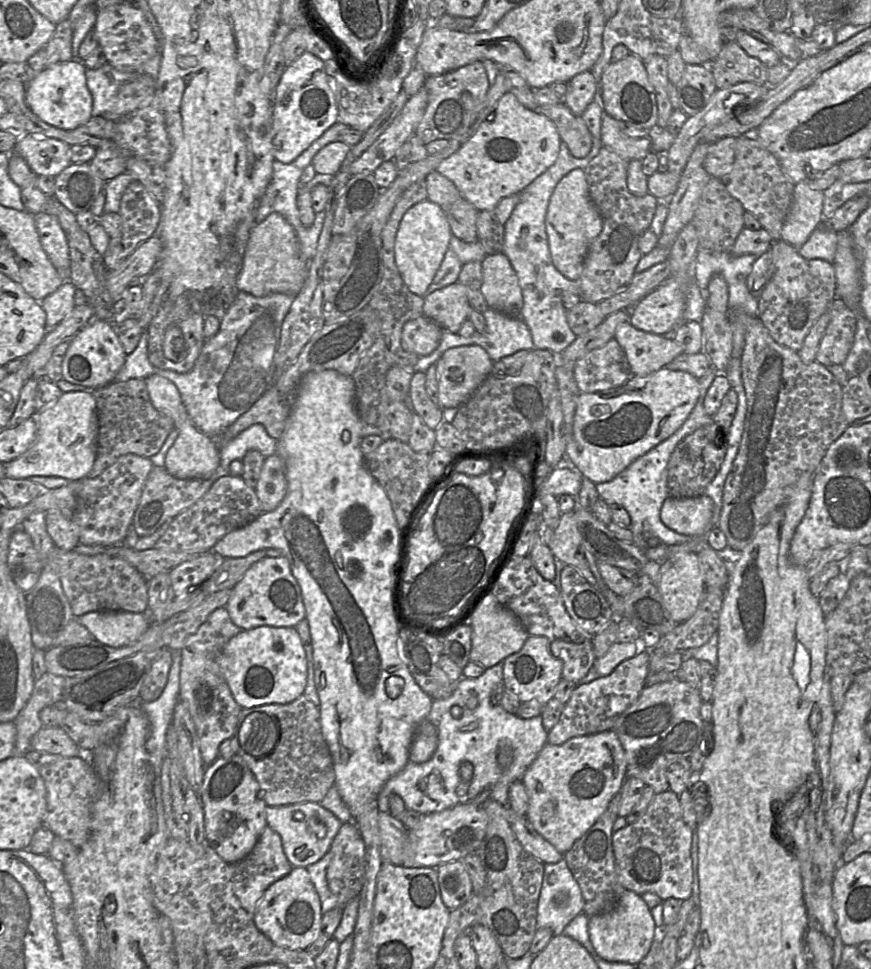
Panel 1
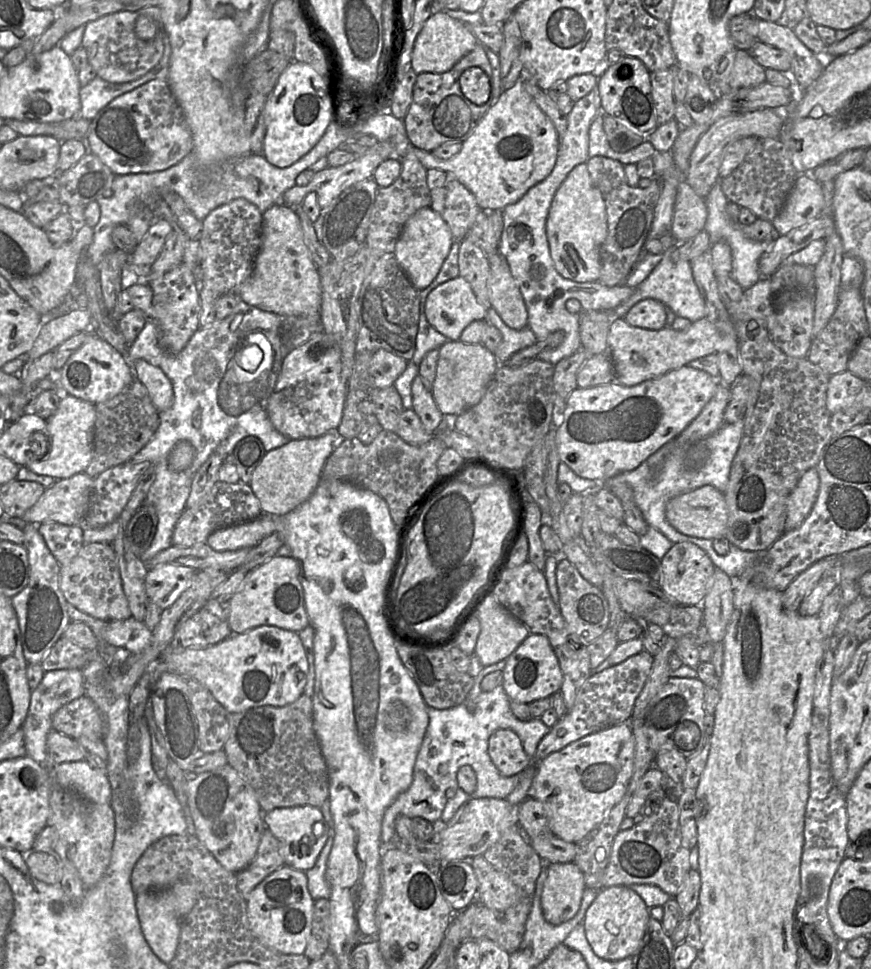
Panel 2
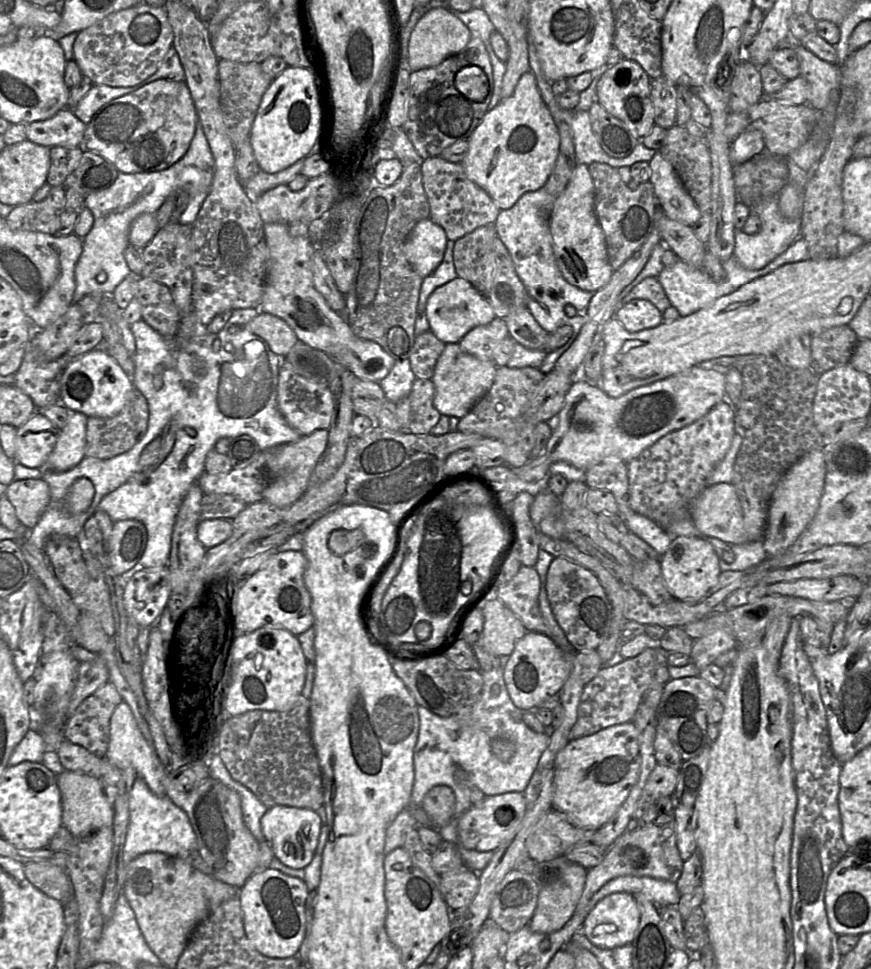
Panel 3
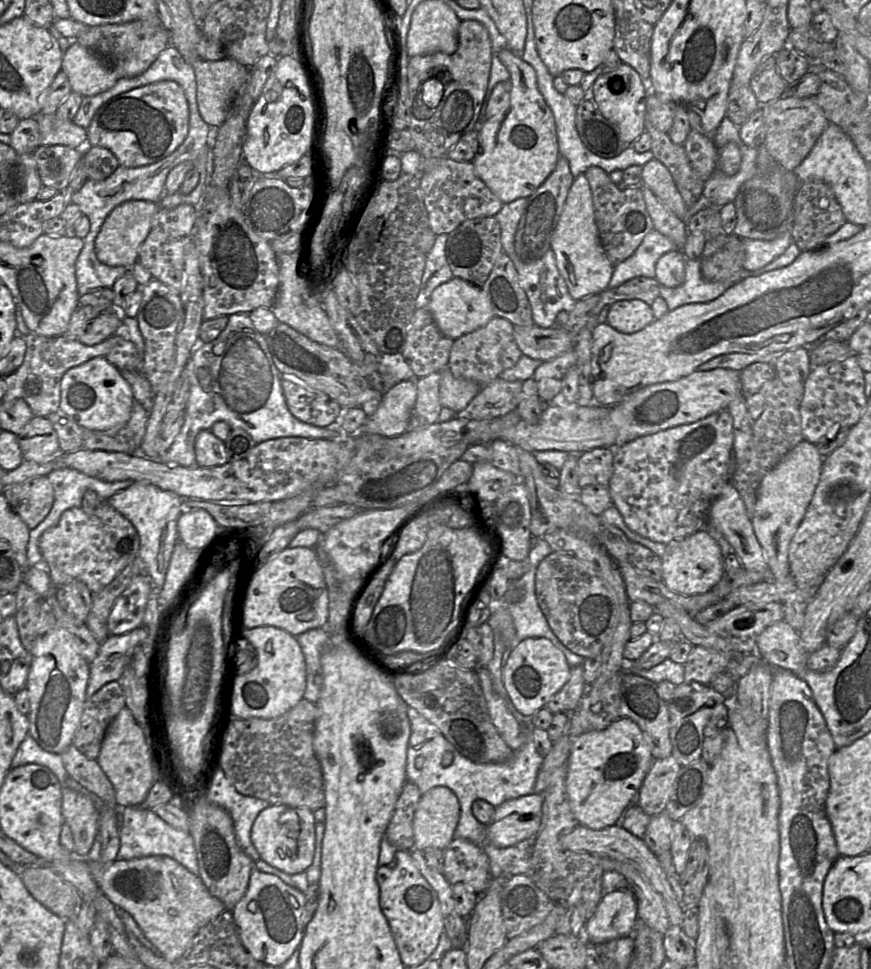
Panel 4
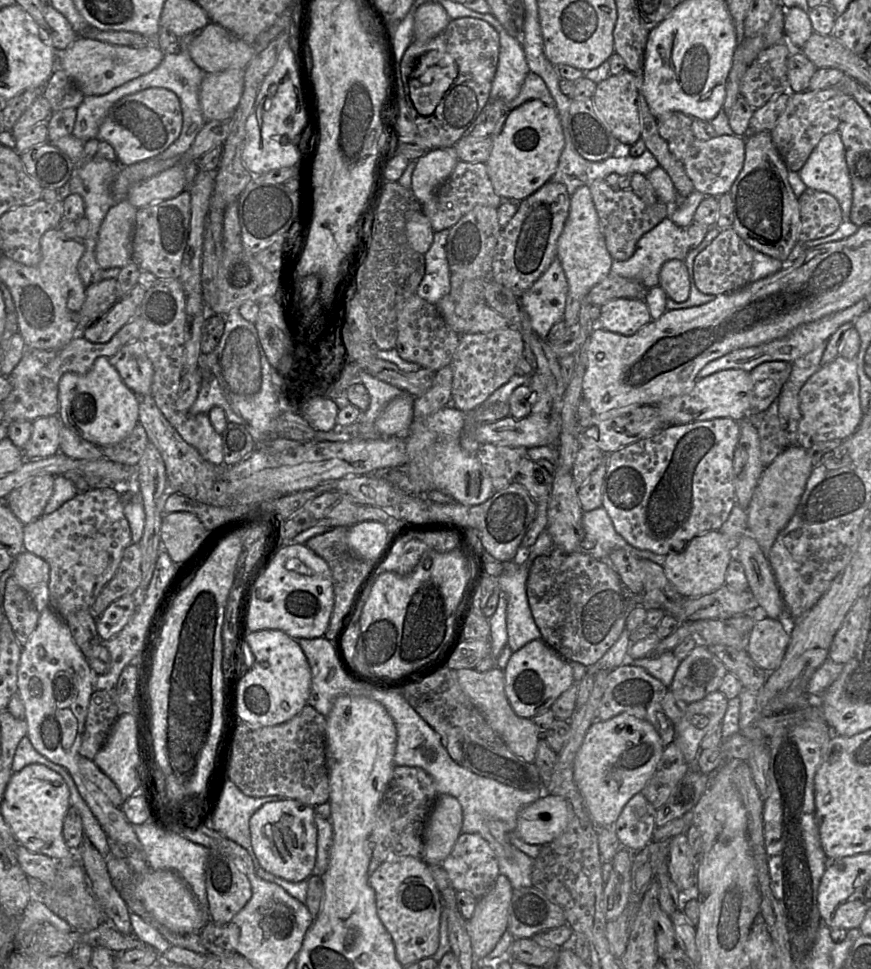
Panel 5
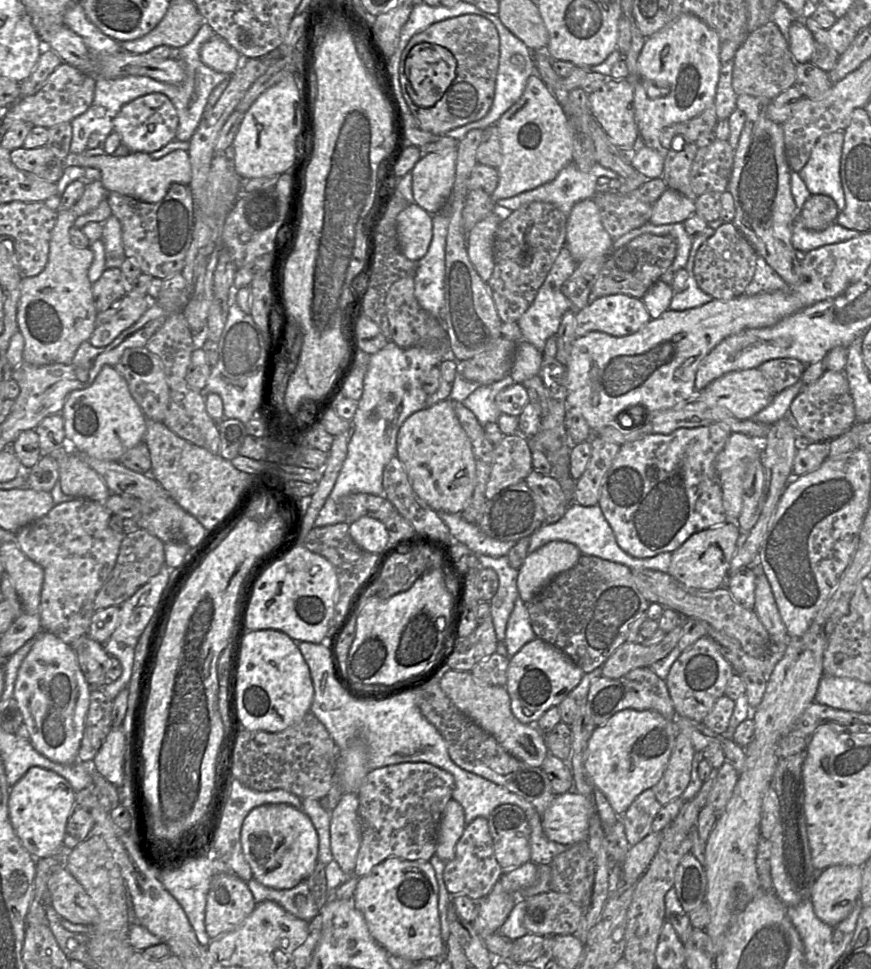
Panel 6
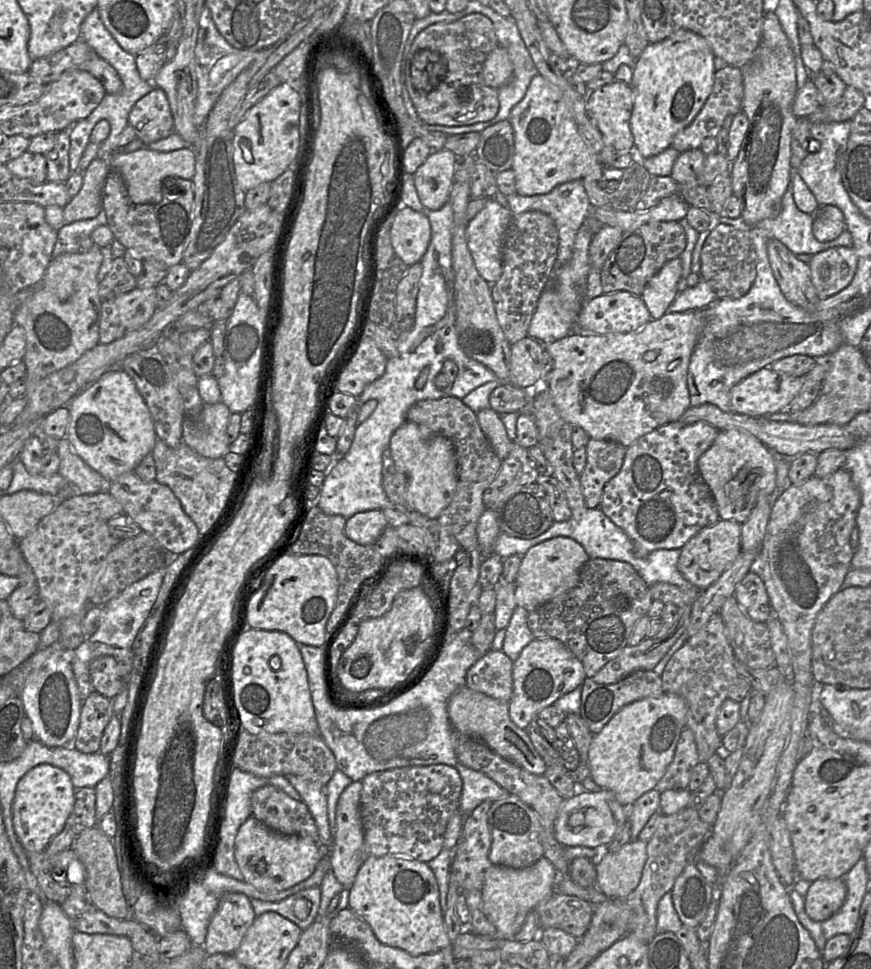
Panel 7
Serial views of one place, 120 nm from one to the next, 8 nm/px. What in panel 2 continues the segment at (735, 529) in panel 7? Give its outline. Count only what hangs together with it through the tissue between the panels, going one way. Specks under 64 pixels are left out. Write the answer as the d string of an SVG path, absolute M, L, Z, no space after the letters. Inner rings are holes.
M691 542L674 543L661 559L661 590L677 605L702 605L714 578L716 567L700 547Z

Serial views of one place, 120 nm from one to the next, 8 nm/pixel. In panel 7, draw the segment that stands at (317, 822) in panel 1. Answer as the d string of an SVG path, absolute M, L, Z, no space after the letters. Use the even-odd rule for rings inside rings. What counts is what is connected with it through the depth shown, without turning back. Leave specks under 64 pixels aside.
M250 816L240 826L235 839L235 859L244 875L244 881L263 892L281 892L305 881L315 871L320 860L327 855L330 855L330 848L320 844L320 841L278 833L254 816Z

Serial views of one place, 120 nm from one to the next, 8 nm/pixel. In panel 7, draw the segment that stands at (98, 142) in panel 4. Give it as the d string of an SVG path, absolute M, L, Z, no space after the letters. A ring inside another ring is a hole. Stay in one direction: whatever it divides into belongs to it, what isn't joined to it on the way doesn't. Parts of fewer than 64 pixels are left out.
M154 87L138 100L129 113L128 125L136 130L145 146L174 132L173 116L165 92Z

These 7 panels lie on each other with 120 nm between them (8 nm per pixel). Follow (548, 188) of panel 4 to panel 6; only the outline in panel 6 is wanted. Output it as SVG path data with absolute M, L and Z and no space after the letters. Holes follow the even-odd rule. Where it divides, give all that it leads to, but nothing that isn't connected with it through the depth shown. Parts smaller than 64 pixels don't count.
M534 201L502 220L494 240L494 270L487 282L502 323L517 322L532 304L566 242L566 216L554 204Z

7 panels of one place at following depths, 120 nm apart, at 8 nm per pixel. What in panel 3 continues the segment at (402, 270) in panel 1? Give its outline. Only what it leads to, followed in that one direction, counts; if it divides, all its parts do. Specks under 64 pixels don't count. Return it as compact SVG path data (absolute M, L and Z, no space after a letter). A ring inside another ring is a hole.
M430 218L419 221L409 233L403 252L421 278L430 275L439 266L447 240L445 230Z

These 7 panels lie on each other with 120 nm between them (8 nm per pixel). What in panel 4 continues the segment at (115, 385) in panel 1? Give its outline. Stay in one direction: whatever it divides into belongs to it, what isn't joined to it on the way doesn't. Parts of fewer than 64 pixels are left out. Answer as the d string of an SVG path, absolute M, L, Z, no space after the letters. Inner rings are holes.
M134 399L131 416L127 422L106 430L91 430L82 427L81 449L134 454L143 442L149 412Z

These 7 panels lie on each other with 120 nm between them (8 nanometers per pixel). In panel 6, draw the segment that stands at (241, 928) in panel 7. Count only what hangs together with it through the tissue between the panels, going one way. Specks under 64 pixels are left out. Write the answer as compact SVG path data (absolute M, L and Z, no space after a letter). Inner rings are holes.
M219 873L207 894L205 929L211 940L236 930L256 907L247 882L236 874Z

